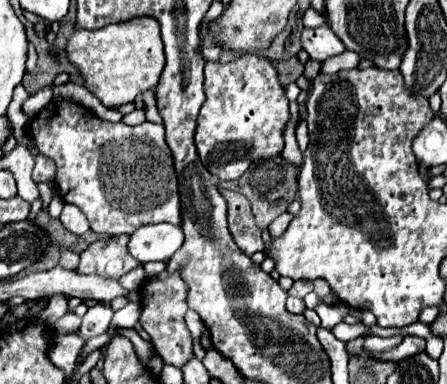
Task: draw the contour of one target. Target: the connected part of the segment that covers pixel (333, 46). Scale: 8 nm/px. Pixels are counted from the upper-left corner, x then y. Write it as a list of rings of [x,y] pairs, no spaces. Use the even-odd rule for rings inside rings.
[[[328,24],[318,28],[306,28],[302,32],[302,48],[310,54],[312,60],[318,60],[318,62],[324,62],[346,50],[344,42],[332,32]]]

